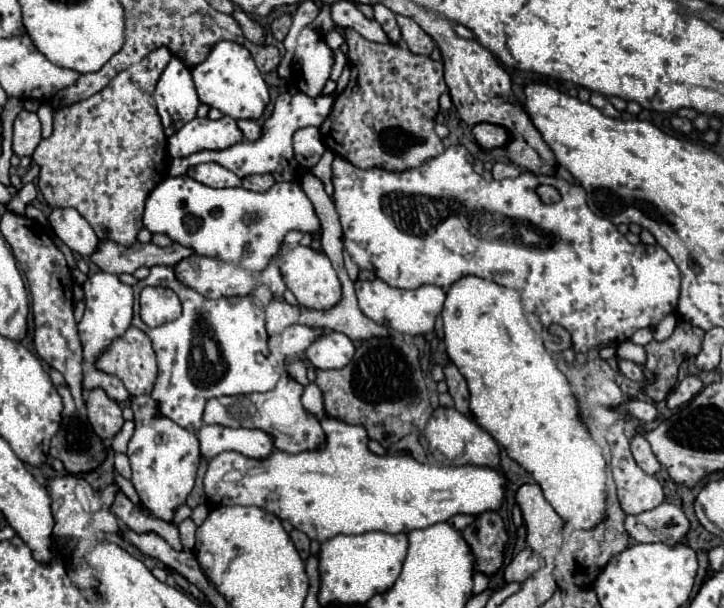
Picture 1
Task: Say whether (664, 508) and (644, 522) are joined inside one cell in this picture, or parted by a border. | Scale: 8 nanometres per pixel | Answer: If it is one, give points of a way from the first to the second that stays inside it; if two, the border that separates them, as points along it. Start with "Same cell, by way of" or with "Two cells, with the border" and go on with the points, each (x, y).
Same cell, by way of (653, 514)

